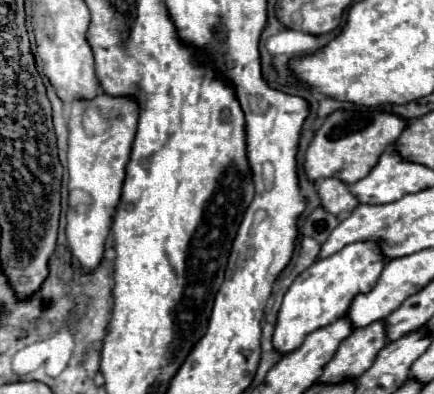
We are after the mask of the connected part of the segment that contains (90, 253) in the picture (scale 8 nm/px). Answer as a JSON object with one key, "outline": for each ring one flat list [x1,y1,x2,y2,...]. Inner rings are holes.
{"outline":[[101,93,91,103,75,101,71,105,69,151,67,151,69,211,67,211,65,233,67,233,69,253,77,259,77,265,85,273,93,273,103,259,105,241,125,181,125,165,129,163,137,117,139,117,137,103,127,97,107,97],[89,107,99,115,101,131,97,131,97,135,93,135,93,127,91,129,85,127,85,117]]}

